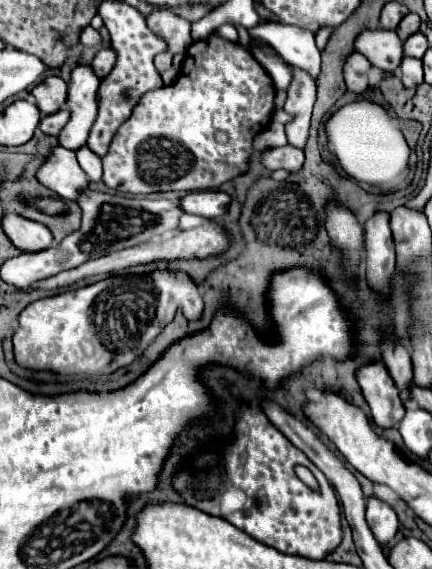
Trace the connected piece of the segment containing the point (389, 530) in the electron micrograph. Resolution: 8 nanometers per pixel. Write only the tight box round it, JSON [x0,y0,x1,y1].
[366,497,398,545]

